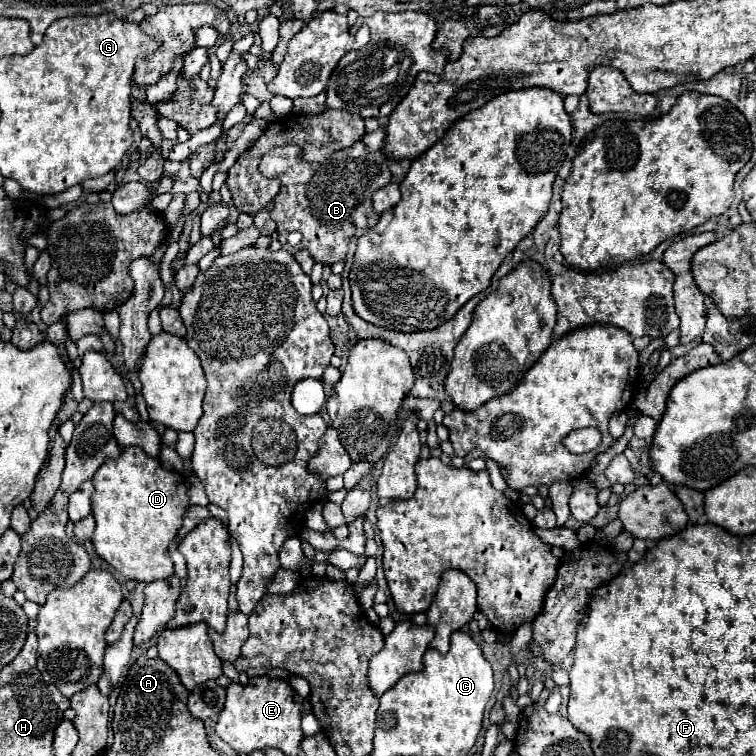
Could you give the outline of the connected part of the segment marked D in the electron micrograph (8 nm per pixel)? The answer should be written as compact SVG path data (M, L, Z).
M125 447L115 459L107 459L93 475L93 517L97 529L93 545L101 559L105 559L121 575L153 583L173 575L173 561L169 557L169 543L183 525L183 515L189 507L187 487L183 477L167 471L161 463L139 447Z

